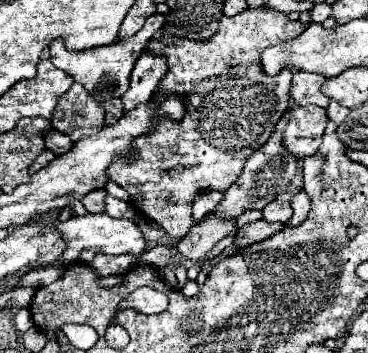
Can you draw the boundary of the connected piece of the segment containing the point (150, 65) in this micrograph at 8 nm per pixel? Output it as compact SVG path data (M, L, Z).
M144 50L142 56L138 58L138 64L134 66L134 72L130 78L130 88L122 96L124 110L130 112L138 104L144 104L148 98L152 98L152 94L158 88L158 82L164 78L166 70L168 70L168 62L164 56L150 54Z

